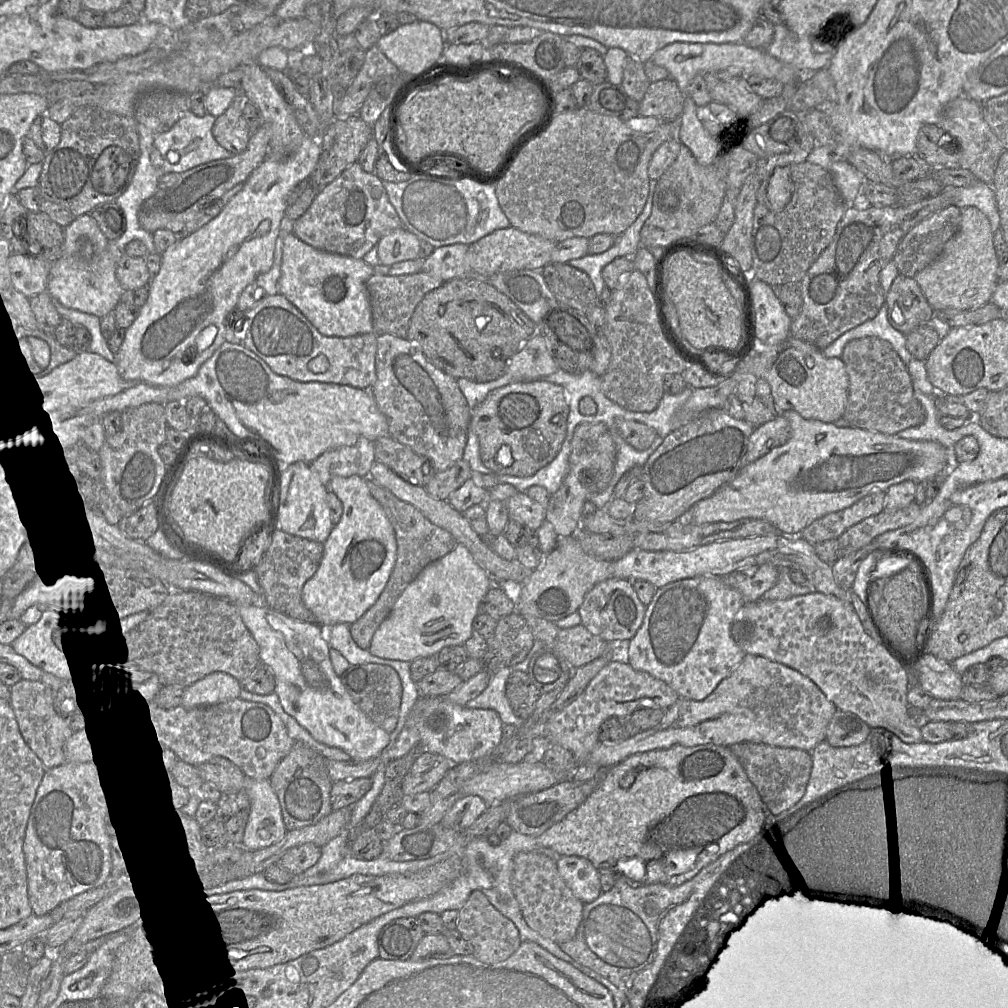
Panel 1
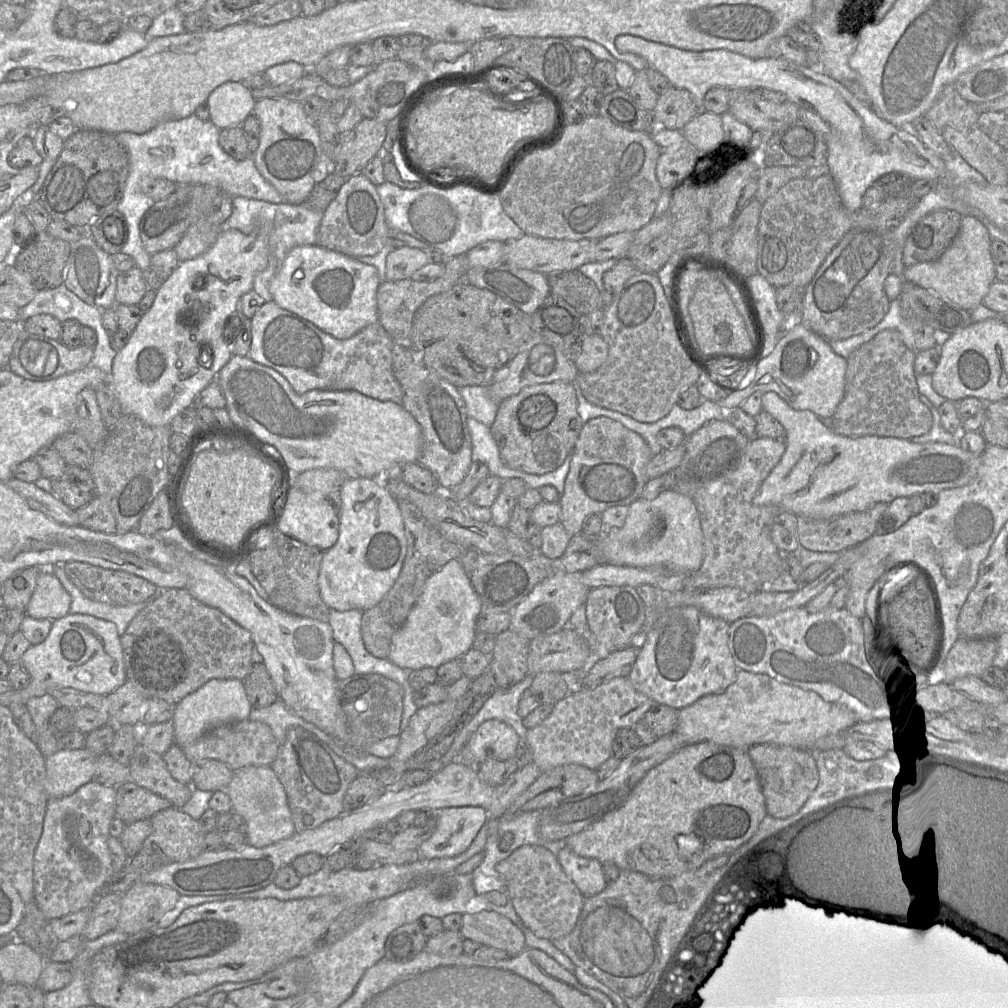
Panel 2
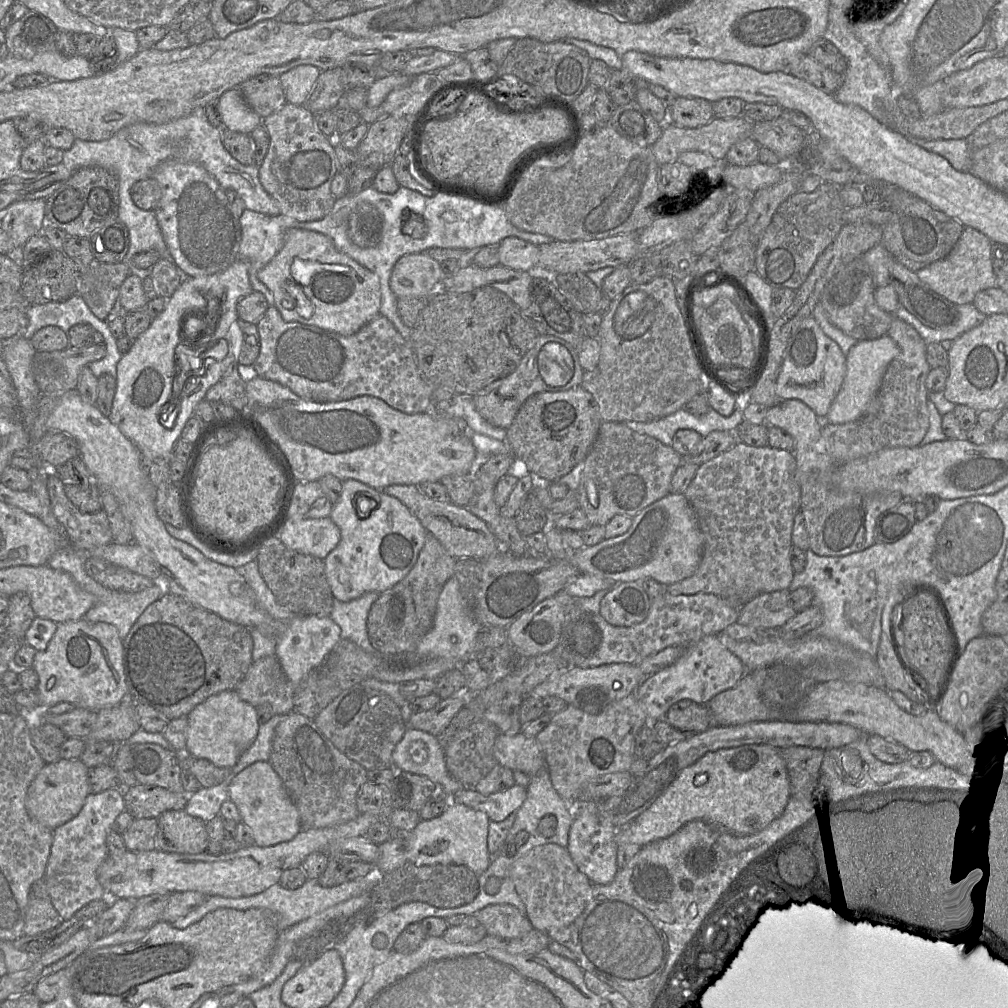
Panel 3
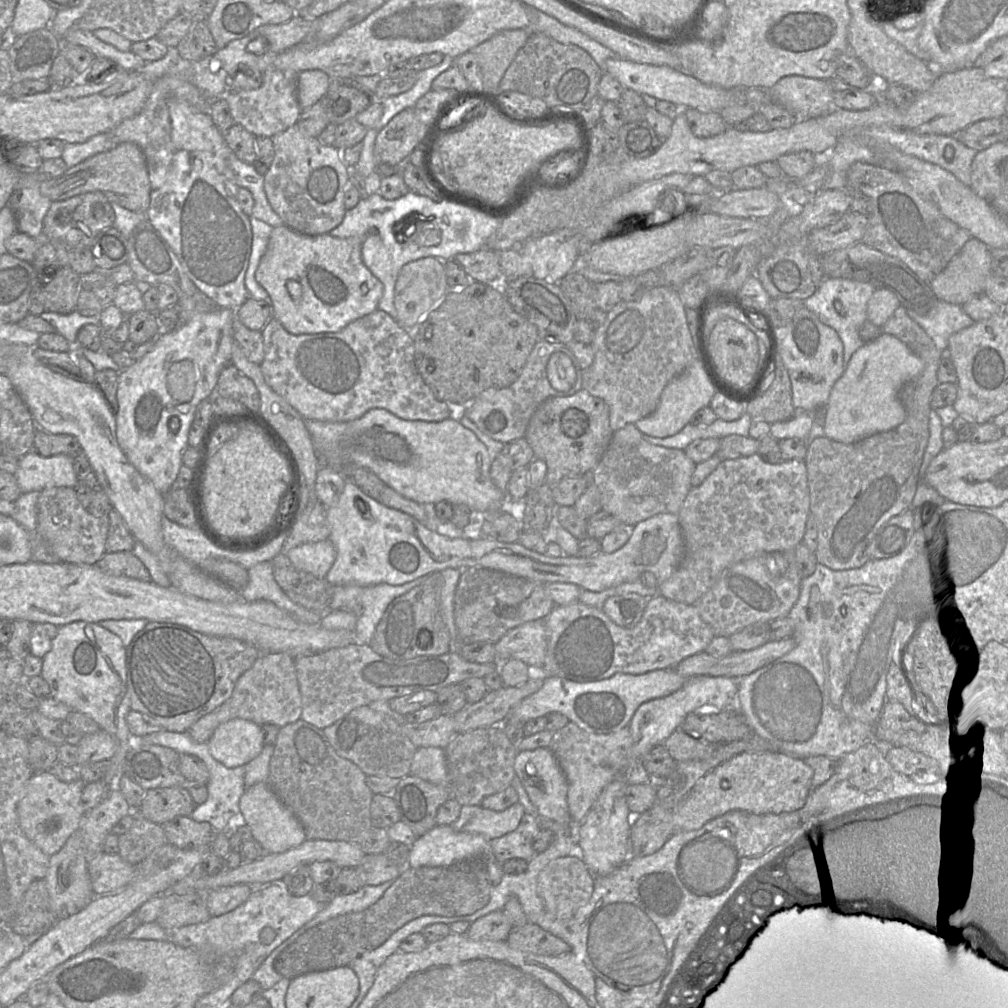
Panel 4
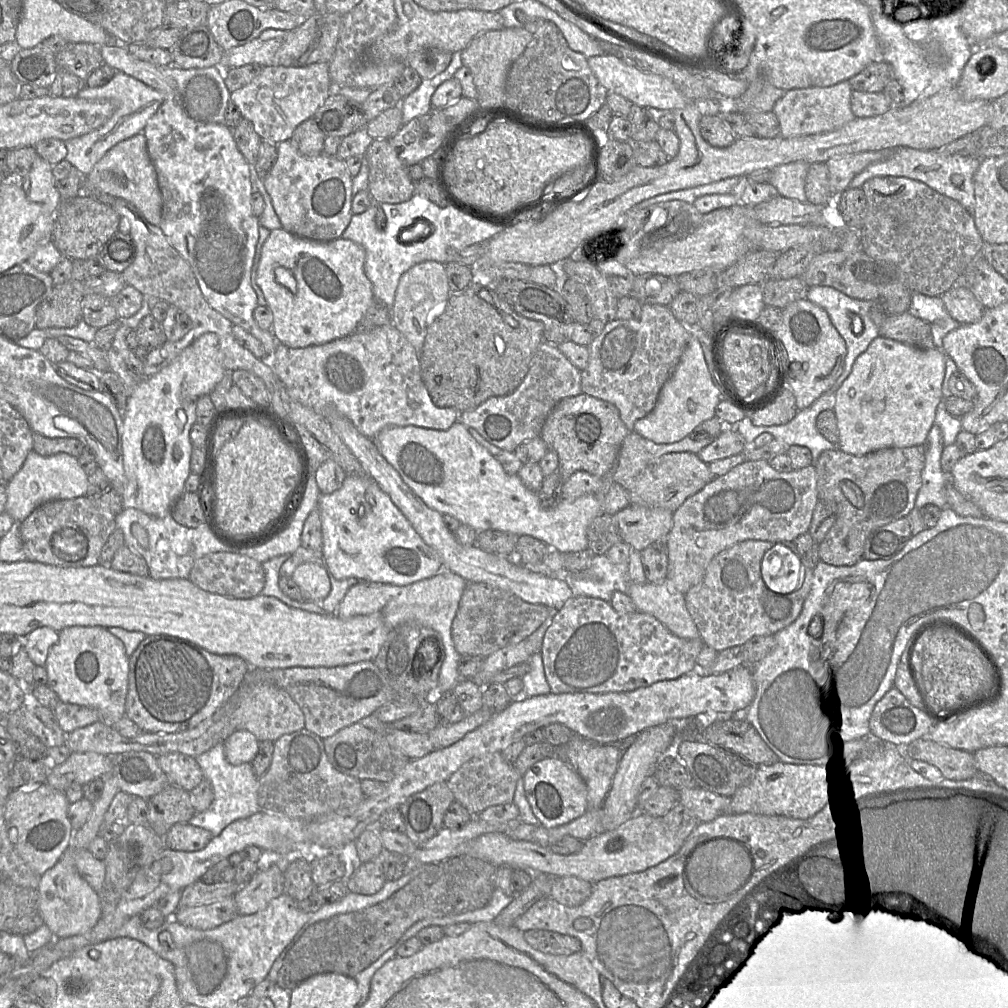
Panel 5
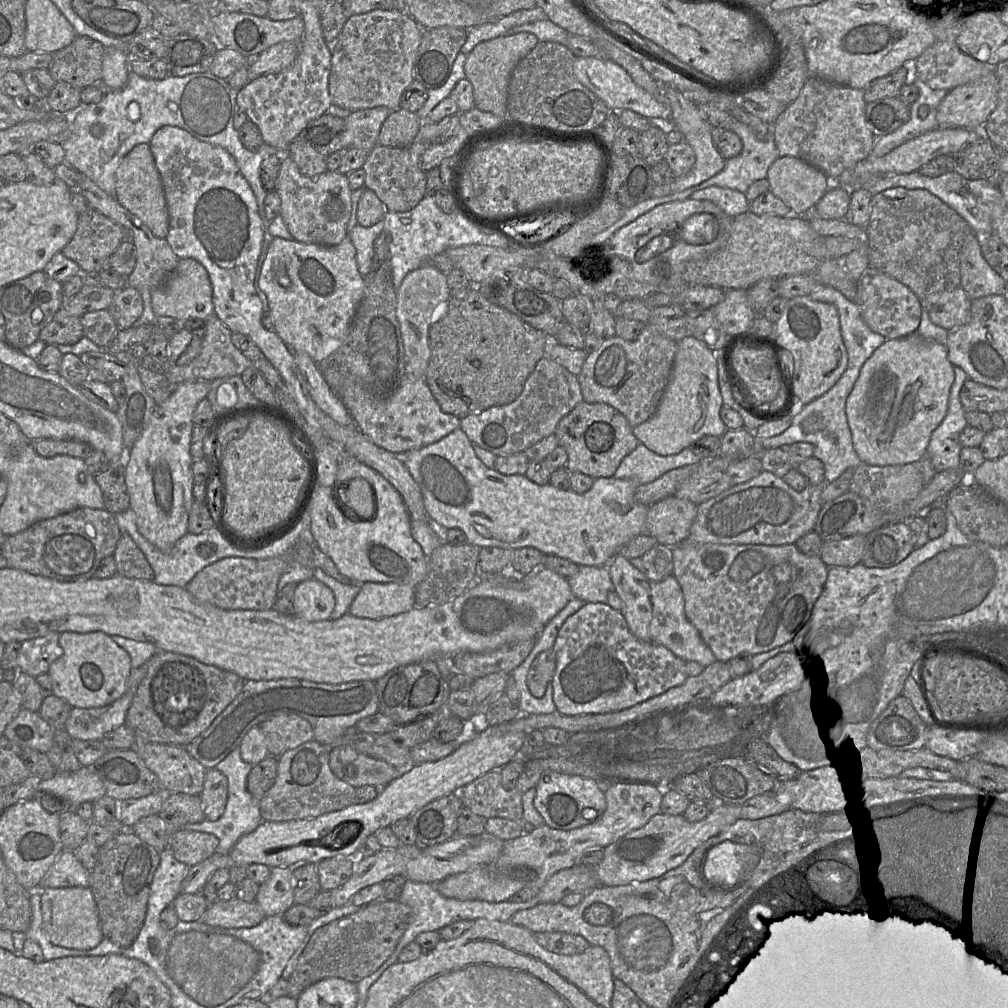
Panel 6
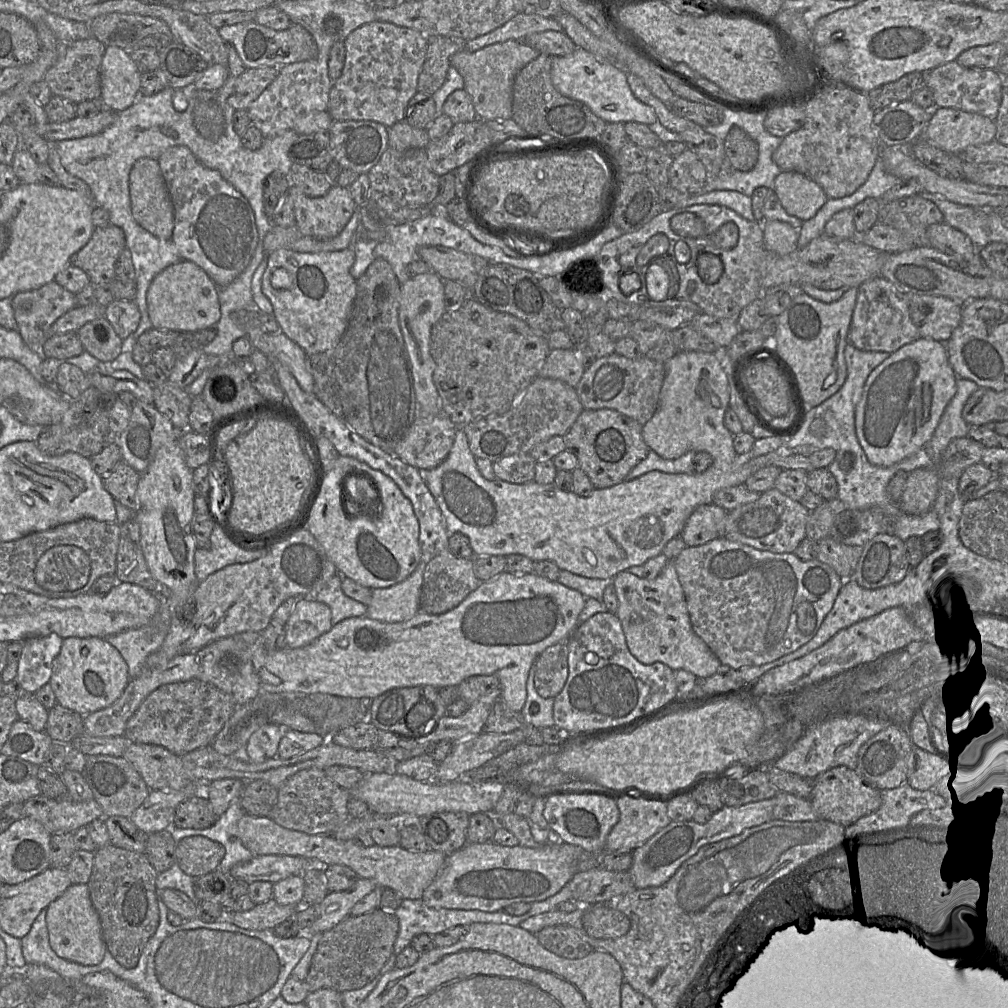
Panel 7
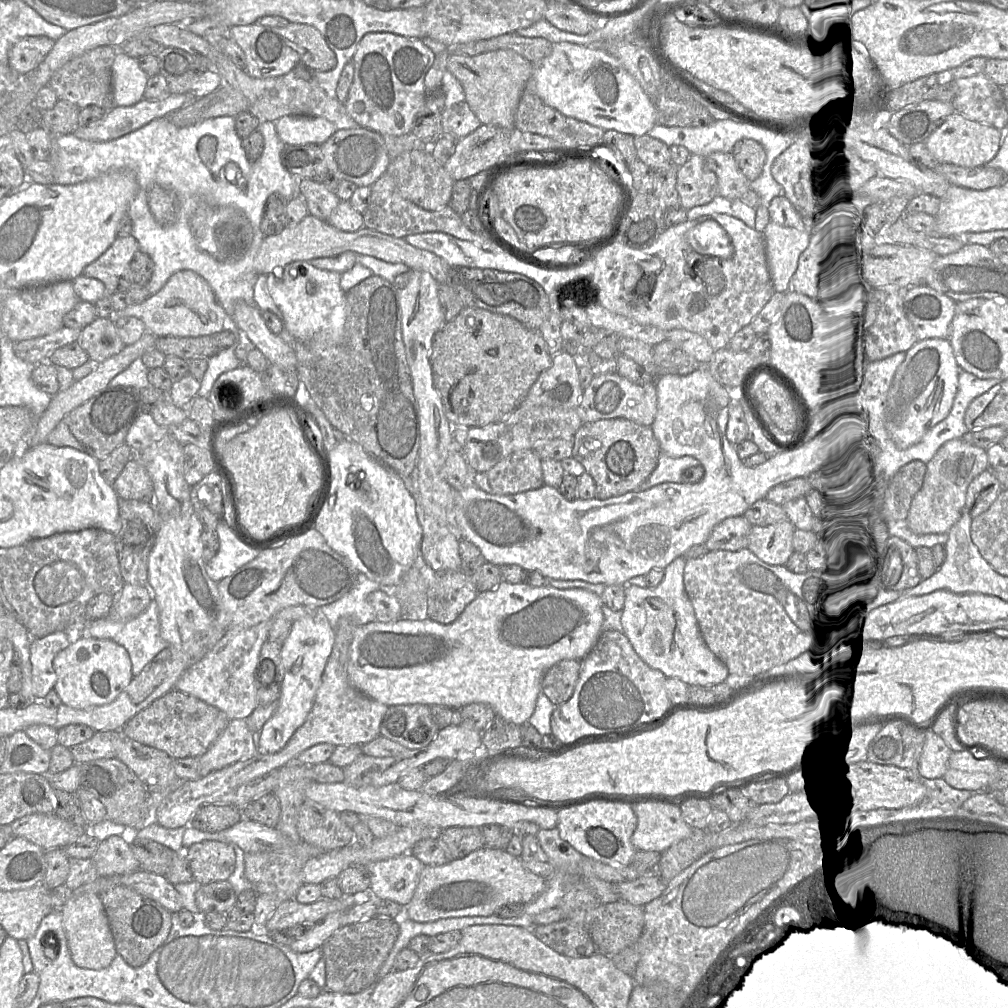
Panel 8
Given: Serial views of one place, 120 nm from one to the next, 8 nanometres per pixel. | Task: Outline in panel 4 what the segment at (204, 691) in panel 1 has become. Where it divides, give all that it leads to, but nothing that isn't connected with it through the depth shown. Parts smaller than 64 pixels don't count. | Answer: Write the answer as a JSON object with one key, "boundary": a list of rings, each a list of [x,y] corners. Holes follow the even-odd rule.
{"boundary":[[[232,719],[220,724],[207,744],[213,758],[225,767],[245,766],[264,746],[262,728],[248,720]]]}

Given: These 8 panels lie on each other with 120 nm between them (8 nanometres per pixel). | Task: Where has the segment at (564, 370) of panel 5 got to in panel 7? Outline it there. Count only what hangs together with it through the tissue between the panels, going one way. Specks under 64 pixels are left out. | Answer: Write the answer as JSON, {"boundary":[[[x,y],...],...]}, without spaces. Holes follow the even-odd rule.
{"boundary":[[[537,376],[508,412],[471,422],[464,426],[463,430],[467,436],[470,450],[475,458],[488,459],[494,463],[510,455],[529,453],[535,445],[551,437],[564,437],[583,410],[584,408],[579,400],[576,388],[557,379]]]}

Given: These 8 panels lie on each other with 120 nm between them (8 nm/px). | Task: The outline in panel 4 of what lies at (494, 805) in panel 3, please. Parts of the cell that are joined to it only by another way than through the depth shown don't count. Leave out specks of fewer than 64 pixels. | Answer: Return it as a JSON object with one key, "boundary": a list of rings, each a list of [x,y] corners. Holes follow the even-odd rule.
{"boundary":[[[519,802],[499,812],[485,809],[481,805],[464,805],[452,827],[456,831],[481,835],[491,841],[514,831],[524,813],[524,807]]]}

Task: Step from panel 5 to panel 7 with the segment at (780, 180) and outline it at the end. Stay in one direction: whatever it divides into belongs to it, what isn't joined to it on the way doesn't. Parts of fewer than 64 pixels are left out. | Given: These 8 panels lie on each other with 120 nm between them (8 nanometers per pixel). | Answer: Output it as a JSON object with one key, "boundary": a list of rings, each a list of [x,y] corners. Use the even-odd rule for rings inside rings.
{"boundary":[[[781,171],[777,175],[773,192],[787,213],[803,221],[814,217],[828,199],[820,185],[793,171]]]}

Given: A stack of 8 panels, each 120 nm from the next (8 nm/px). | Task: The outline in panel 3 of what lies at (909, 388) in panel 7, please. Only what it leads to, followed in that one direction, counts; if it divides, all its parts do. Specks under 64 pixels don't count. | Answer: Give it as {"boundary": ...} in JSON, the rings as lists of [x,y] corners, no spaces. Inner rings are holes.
{"boundary":[[[887,334],[874,340],[858,342],[846,356],[846,374],[841,389],[827,414],[831,424],[846,424],[859,420],[875,399],[890,362],[898,355],[898,347]]]}

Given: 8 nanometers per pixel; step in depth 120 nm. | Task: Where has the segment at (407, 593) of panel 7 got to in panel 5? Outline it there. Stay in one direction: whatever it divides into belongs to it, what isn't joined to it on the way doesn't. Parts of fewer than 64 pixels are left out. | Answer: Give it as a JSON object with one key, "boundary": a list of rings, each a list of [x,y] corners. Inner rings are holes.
{"boundary":[[[361,581],[351,587],[340,603],[336,615],[347,619],[380,612],[392,596],[392,585]]]}

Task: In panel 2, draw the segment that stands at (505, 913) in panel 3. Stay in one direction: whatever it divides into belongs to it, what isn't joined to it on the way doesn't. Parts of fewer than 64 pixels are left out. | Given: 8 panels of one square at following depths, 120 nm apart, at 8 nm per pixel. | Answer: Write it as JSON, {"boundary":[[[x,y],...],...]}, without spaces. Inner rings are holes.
{"boundary":[[[495,911],[462,914],[460,933],[464,939],[503,950],[510,956],[527,948],[523,931]]]}

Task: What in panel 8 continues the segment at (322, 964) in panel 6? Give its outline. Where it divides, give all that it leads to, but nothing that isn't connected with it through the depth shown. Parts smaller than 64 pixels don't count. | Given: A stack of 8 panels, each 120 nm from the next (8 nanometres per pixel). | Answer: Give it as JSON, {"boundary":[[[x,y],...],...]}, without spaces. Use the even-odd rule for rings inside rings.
{"boundary":[[[375,916],[336,930],[321,947],[322,958],[325,960],[324,990],[357,994],[370,987],[398,938],[399,920]]]}

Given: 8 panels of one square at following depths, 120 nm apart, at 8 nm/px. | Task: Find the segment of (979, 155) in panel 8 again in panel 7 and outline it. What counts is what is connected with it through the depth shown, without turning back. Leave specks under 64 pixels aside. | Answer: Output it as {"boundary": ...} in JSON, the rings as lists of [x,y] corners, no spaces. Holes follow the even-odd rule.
{"boundary":[[[938,108],[920,139],[945,152],[962,155],[970,146],[995,140],[995,135],[995,122],[987,117],[953,108]]]}

